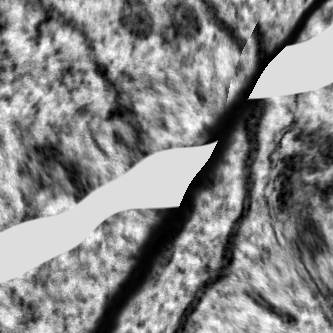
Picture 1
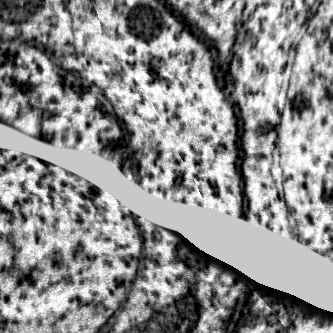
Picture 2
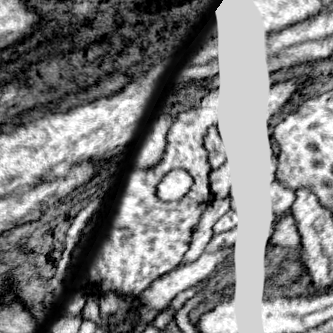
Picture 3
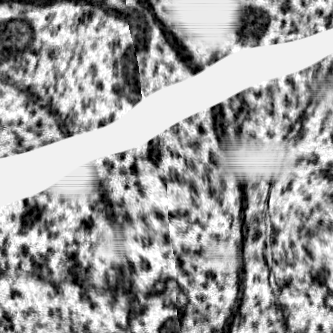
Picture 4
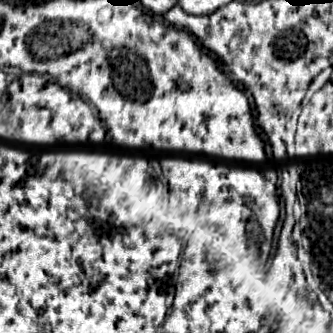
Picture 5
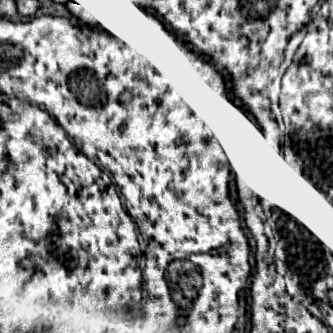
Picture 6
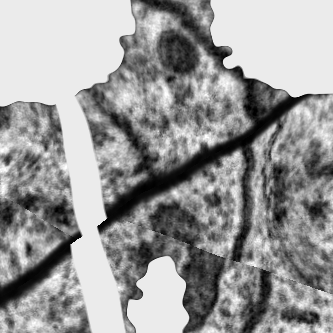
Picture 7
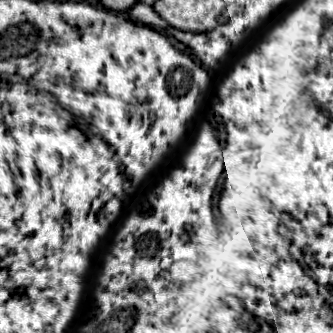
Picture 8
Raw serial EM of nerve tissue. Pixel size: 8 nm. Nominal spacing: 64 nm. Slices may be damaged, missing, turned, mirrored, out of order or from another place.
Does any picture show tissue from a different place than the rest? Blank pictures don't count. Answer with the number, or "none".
3

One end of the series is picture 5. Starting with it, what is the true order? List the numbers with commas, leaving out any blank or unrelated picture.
5, 6, 1, 7, 4, 2, 8

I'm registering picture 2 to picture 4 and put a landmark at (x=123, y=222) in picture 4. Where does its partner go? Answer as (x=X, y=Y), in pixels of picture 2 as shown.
(x=146, y=146)

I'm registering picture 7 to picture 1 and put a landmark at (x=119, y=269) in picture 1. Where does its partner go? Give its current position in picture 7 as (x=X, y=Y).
(x=113, y=247)

